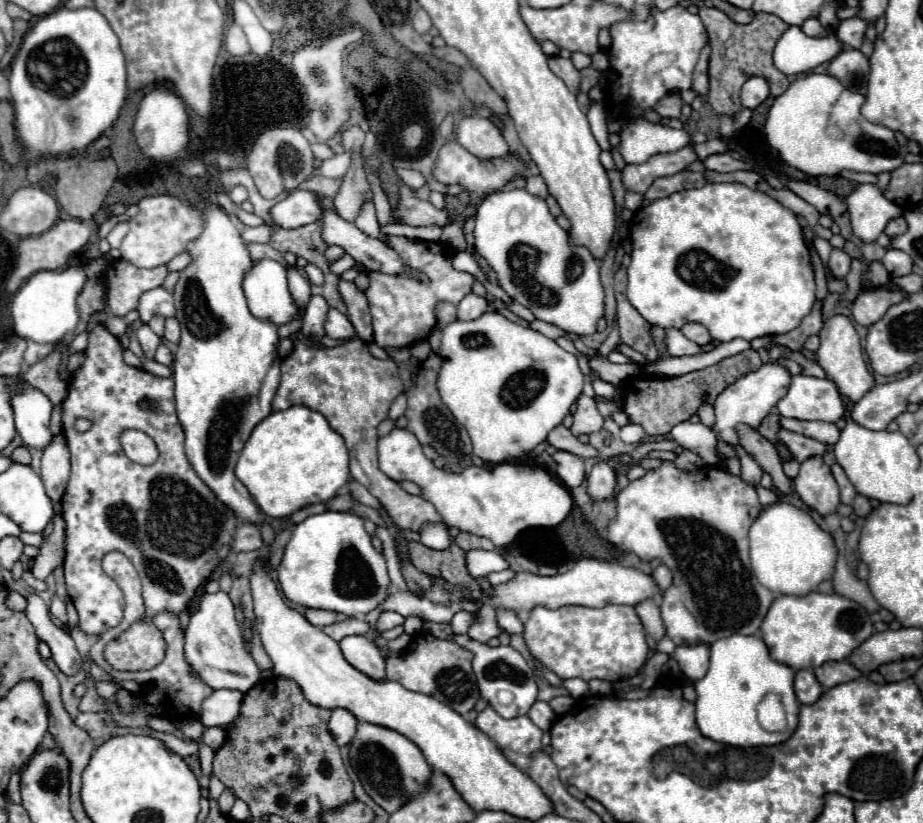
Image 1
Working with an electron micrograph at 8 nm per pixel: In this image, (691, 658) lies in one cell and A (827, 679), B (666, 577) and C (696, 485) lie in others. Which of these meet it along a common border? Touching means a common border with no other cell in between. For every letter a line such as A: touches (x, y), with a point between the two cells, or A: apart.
A: apart
B: apart
C: touches (694, 644)

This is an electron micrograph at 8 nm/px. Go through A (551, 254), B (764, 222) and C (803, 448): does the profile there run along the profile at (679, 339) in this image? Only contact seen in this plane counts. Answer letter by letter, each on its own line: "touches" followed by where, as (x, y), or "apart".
A: apart
B: touches (673, 328)
C: apart

